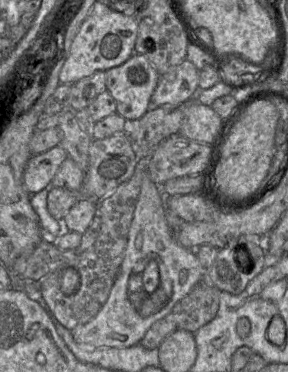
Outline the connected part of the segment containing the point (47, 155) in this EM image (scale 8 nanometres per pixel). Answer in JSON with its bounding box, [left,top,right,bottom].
[23,145,68,194]

